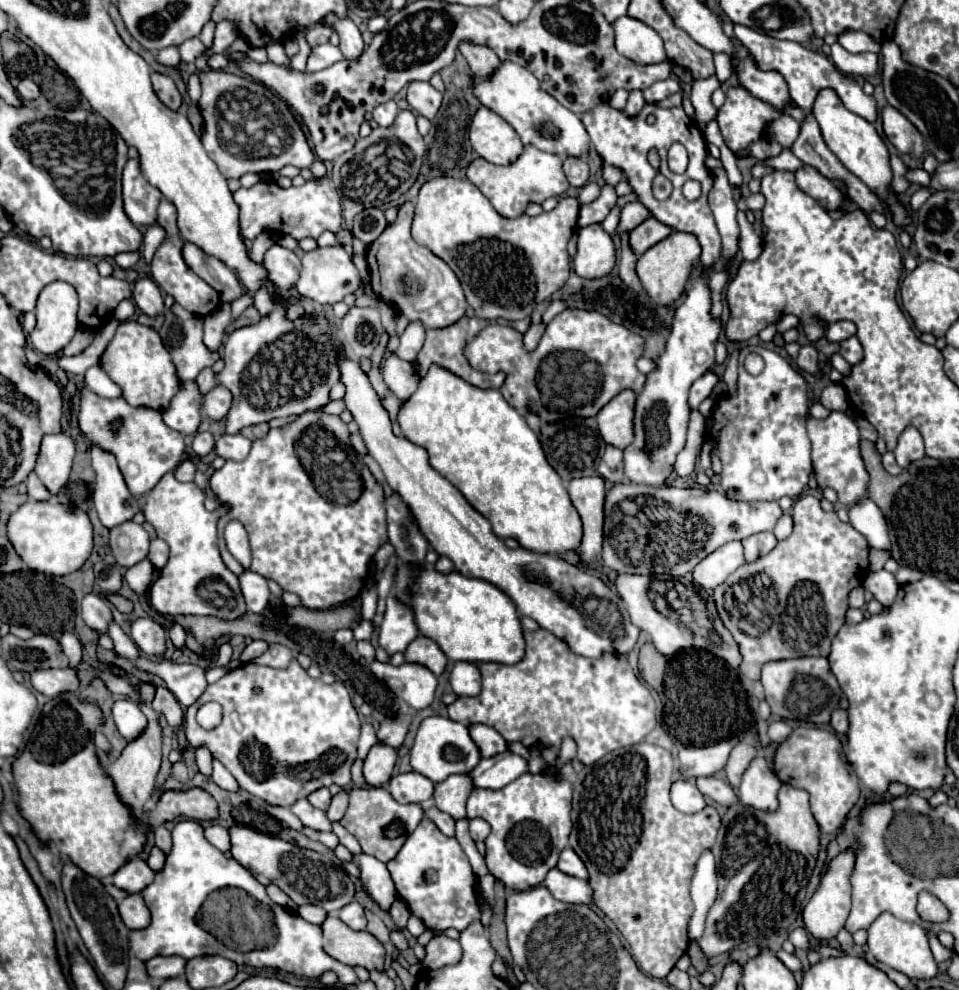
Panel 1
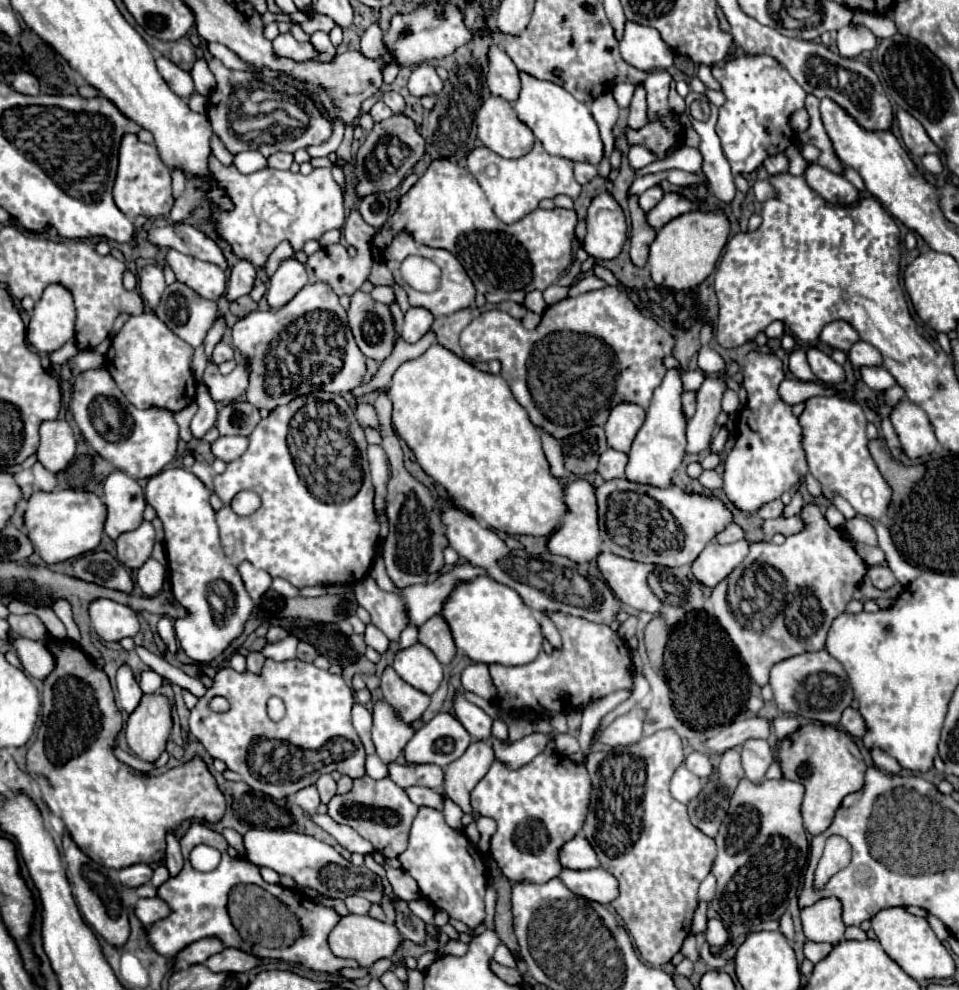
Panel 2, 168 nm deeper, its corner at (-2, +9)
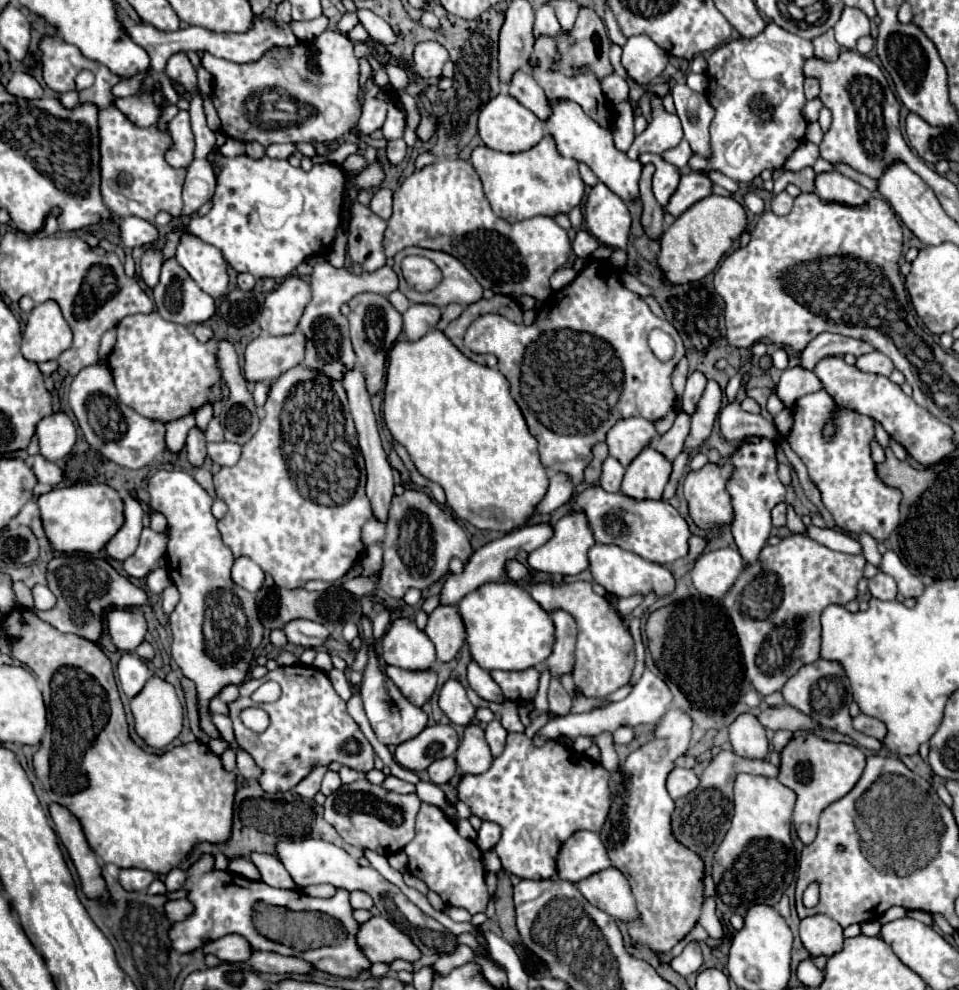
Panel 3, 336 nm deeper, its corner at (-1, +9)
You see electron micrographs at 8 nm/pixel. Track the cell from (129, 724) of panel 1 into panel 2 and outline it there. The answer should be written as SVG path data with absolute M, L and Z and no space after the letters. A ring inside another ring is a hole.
M122 665L118 669L116 687L118 687L118 699L120 699L122 709L132 713L138 707L140 699L142 699L142 689L140 689L138 679L136 679L136 675L134 675L130 665Z

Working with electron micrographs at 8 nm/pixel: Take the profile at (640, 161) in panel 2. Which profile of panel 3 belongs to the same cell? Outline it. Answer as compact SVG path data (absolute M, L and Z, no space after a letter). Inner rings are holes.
M683 139L683 141L681 141L677 147L673 147L673 149L665 151L661 157L663 157L667 163L675 165L677 169L687 169L687 163L689 163L691 155L693 155L693 151L691 151L689 143Z

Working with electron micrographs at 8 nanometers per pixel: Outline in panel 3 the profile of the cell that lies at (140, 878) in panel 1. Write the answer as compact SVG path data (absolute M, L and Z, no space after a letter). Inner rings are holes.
M121 869L121 875L119 875L119 881L127 891L145 891L153 879L155 879L155 873L145 869Z

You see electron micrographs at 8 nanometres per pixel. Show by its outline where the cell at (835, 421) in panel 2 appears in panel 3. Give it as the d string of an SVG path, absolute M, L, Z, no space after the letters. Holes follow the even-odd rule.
M827 391L803 395L795 401L791 411L795 423L787 441L805 463L809 477L821 491L823 505L837 527L851 531L853 535L865 531L877 541L887 539L899 527L901 491L885 485L877 477L869 451L869 441L875 435L873 419L851 409L841 409ZM831 421L837 425L837 431L825 439L823 427Z

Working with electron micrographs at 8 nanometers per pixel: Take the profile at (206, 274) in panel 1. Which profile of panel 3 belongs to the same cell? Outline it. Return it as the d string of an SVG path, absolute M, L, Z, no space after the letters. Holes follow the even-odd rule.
M127 217L127 219L121 219L119 223L119 229L121 229L121 239L127 247L145 247L145 249L151 249L157 241L159 241L159 229L149 223L149 221L143 221L139 217Z

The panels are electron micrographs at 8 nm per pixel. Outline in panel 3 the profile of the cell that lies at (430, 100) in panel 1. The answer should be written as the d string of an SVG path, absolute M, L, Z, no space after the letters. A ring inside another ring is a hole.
M437 41L417 43L413 52L415 69L419 77L441 77L441 67L449 59L447 51Z

